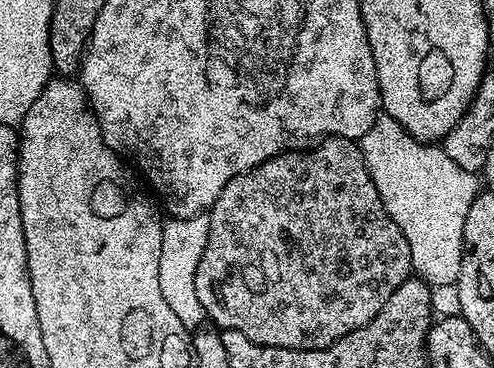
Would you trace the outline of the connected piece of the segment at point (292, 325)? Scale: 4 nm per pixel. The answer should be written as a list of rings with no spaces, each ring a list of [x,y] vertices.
[[[335,135],[317,140],[313,145],[296,151],[285,151],[283,155],[272,157],[250,171],[240,173],[224,185],[224,193],[216,197],[208,212],[208,245],[204,245],[204,257],[200,257],[200,266],[196,269],[196,293],[200,296],[200,305],[206,310],[206,319],[215,328],[239,331],[248,337],[248,341],[265,347],[296,349],[297,351],[319,351],[332,346],[348,333],[368,325],[384,309],[388,297],[400,289],[405,279],[411,278],[412,268],[408,241],[390,219],[381,203],[374,178],[365,167],[359,144],[353,139],[341,139]]]

